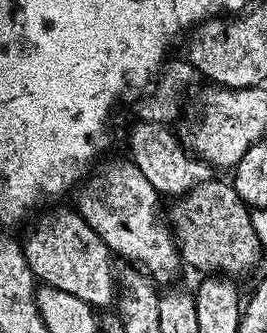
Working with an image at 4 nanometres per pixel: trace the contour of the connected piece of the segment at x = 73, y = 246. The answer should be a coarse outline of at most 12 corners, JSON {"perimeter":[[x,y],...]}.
{"perimeter":[[73,208],[22,245],[35,278],[102,311],[116,301],[110,249]]}

